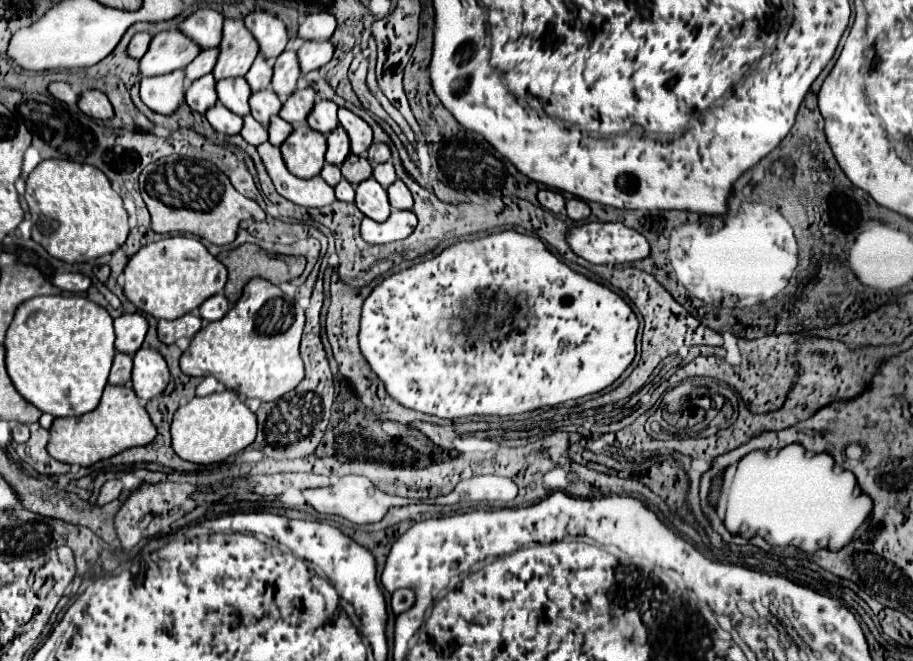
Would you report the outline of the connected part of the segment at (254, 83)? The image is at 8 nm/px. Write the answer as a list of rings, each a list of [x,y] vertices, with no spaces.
[[[257,54],[253,66],[249,68],[249,72],[245,74],[245,80],[249,82],[253,92],[265,90],[271,84],[271,76],[273,76],[273,68],[269,66],[269,62],[263,58],[263,54]]]

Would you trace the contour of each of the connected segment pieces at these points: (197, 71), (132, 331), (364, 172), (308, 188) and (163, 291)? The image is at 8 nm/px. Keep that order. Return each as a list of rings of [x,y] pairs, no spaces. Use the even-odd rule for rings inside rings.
[[[209,48],[209,50],[201,50],[199,56],[185,68],[185,82],[191,84],[193,80],[209,74],[215,66],[215,60],[217,60],[217,54],[219,54],[219,48]]]
[[[123,314],[115,318],[115,348],[125,354],[135,354],[145,340],[147,328],[149,324],[141,314]]]
[[[349,154],[347,160],[341,164],[341,172],[345,176],[345,180],[349,180],[351,184],[359,184],[367,178],[371,178],[373,168],[369,164],[369,160],[365,156],[357,156],[357,154]]]
[[[271,142],[259,144],[257,150],[265,162],[265,168],[267,168],[277,192],[283,198],[287,198],[299,206],[307,206],[307,208],[323,208],[323,206],[333,204],[337,200],[333,188],[321,176],[315,176],[309,180],[301,180],[301,178],[293,176],[285,168],[285,162],[281,158],[279,148],[273,146]]]
[[[173,236],[173,238],[163,238],[159,242],[151,242],[143,246],[137,254],[131,256],[129,264],[125,266],[125,296],[143,312],[159,318],[181,318],[183,314],[193,312],[199,308],[207,298],[219,294],[227,282],[227,268],[209,254],[209,250],[191,236]]]

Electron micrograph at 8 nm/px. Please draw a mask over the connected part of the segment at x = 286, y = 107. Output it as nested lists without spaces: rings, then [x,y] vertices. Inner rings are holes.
[[[303,88],[303,90],[295,90],[289,100],[283,104],[279,116],[289,122],[289,124],[301,124],[307,120],[311,108],[315,104],[315,90],[313,88]]]

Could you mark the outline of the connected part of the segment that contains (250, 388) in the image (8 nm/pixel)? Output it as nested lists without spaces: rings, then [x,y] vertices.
[[[253,278],[247,282],[239,302],[217,322],[205,324],[189,348],[181,356],[181,370],[187,376],[215,376],[225,390],[233,390],[239,398],[259,398],[261,402],[273,402],[283,394],[291,392],[303,380],[303,360],[299,356],[299,342],[305,324],[303,308],[287,296],[279,286],[267,282],[265,278]]]

